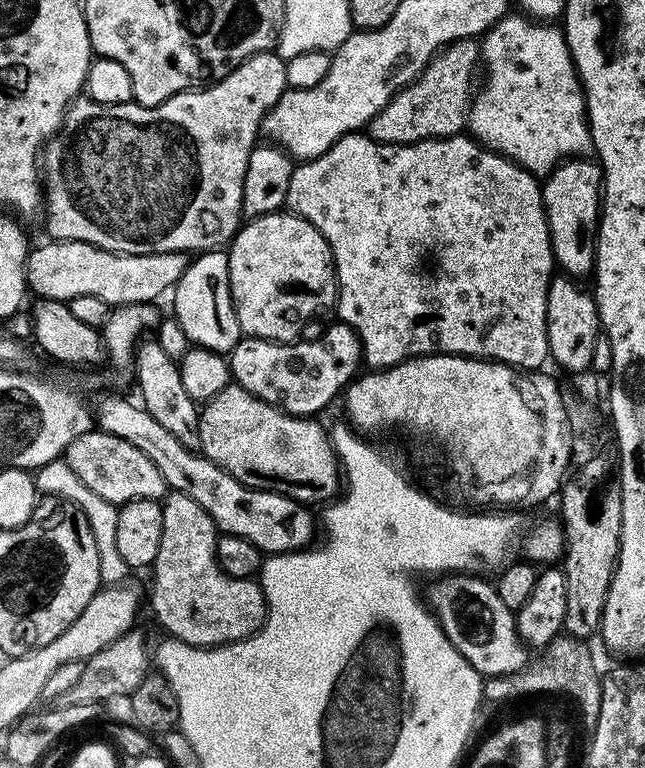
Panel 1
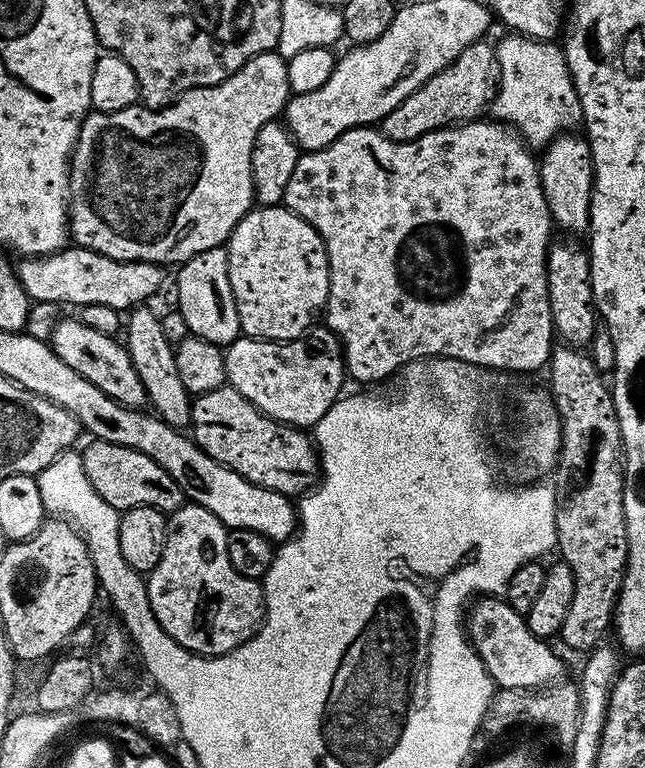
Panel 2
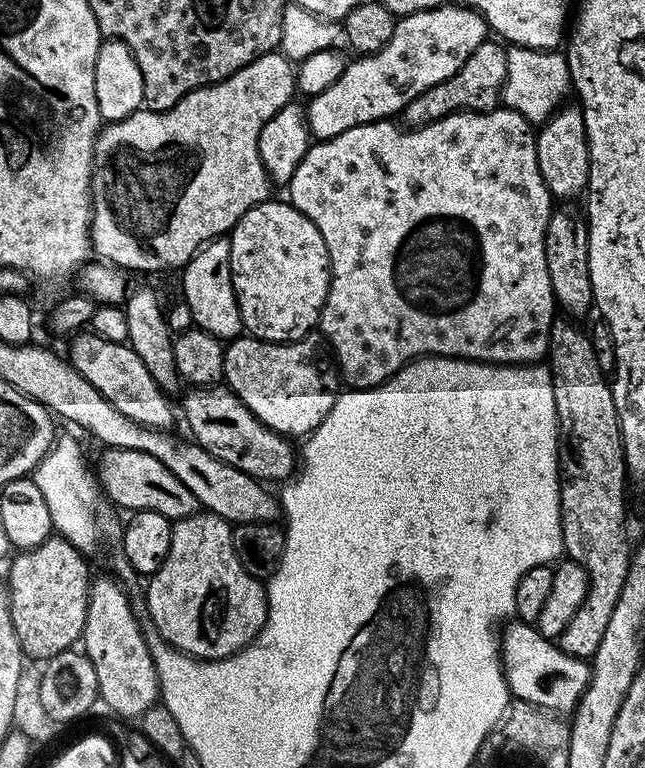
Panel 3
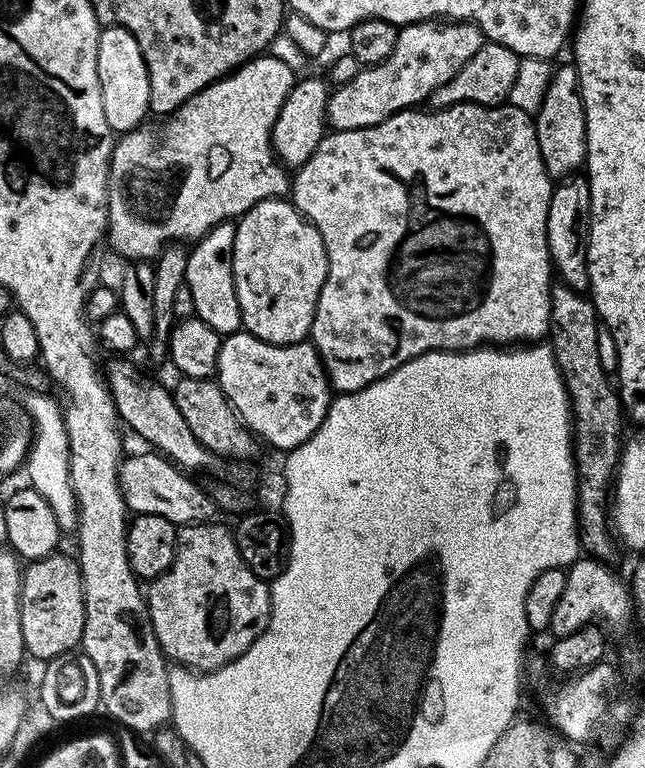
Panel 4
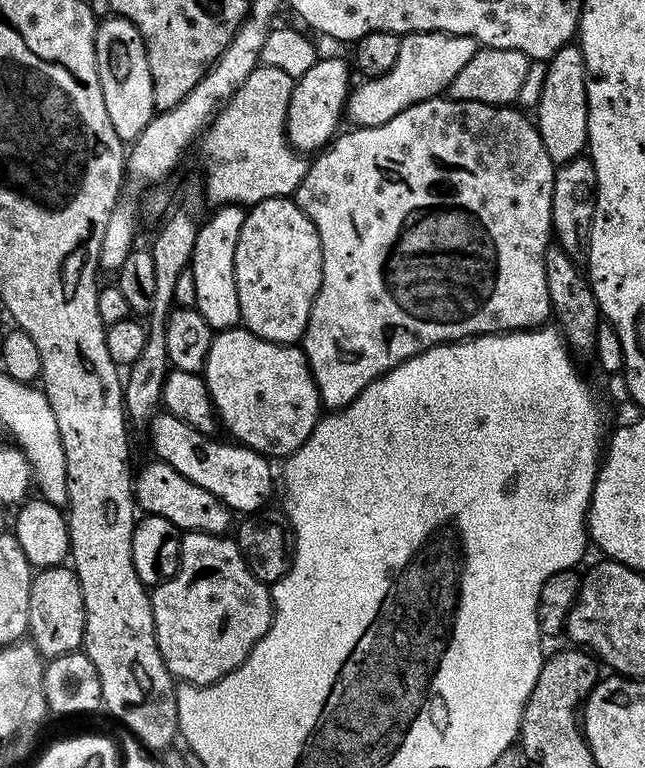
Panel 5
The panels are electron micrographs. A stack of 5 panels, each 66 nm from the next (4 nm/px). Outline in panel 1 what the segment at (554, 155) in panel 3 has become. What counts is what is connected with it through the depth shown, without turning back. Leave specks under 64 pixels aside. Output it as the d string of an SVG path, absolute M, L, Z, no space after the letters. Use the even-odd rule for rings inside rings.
M592 158L561 160L542 180L552 258L561 273L573 278L584 278L596 267L596 233L600 231L603 183L604 171Z

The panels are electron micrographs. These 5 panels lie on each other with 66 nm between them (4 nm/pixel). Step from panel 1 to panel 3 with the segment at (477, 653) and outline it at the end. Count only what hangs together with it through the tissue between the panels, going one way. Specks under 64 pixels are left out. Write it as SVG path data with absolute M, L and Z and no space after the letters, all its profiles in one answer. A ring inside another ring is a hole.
M512 622L507 625L508 629L503 629L500 640L500 662L504 665L504 681L508 684L509 693L515 699L525 700L535 704L538 708L543 708L553 714L575 713L577 704L584 697L584 691L588 688L588 683L592 677L592 670L587 660L576 660L570 654L566 654L560 649L559 643L547 638L531 624Z

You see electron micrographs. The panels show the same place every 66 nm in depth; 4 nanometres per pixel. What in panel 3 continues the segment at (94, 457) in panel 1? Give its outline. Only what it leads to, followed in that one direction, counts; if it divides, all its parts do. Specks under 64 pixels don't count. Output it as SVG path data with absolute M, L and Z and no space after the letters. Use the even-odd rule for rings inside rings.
M104 448L101 453L98 484L103 495L109 501L112 499L118 507L128 508L127 510L132 512L154 510L173 522L182 519L183 516L191 516L193 512L197 511L198 505L190 494L190 490L186 490L186 486L182 486L182 482L178 482L178 478L174 478L174 474L170 474L170 470L166 470L166 466L162 466L162 462L158 462L158 458L150 458L150 454L142 454L138 450L122 450L121 448Z

